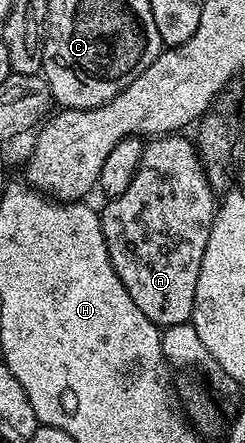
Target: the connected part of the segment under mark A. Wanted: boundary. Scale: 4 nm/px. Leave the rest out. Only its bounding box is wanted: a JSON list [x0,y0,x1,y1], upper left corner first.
[101,132,217,328]

